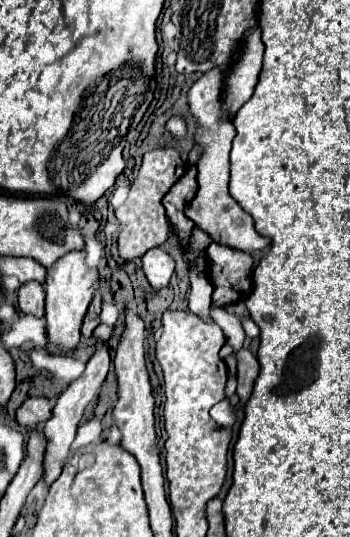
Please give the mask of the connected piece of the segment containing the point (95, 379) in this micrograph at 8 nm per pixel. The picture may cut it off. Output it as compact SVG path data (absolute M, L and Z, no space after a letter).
M97 341L95 345L95 351L93 355L89 357L87 361L87 367L83 371L83 375L75 381L69 383L69 387L59 395L57 403L55 403L55 409L53 409L53 417L45 423L45 439L47 439L47 447L45 447L45 457L43 457L43 483L45 485L51 485L59 475L61 475L61 467L65 463L65 459L69 459L69 447L75 439L75 431L77 431L77 423L81 421L83 413L85 413L85 407L95 399L95 395L99 393L99 387L101 383L105 381L105 375L109 371L109 363L111 363L111 357L109 357L109 347L105 341Z

